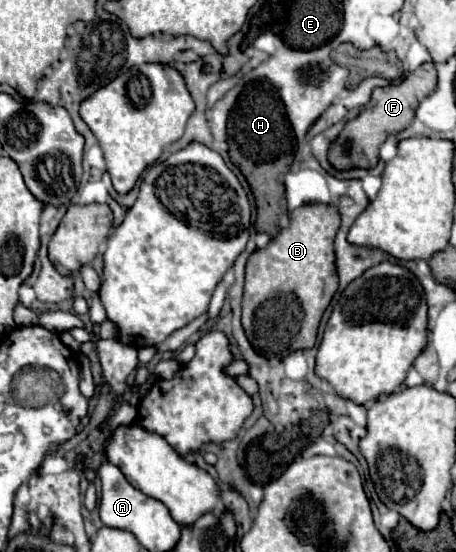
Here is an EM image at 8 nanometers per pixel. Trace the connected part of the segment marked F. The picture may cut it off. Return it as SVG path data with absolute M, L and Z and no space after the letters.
M432 61L420 65L416 71L408 73L404 77L404 81L400 83L392 83L386 87L378 87L372 93L370 103L366 105L366 111L360 113L356 119L348 121L344 125L344 129L340 131L340 135L334 139L334 143L330 143L328 149L328 161L336 171L350 171L350 169L372 169L378 163L378 149L380 145L390 137L400 133L402 129L406 129L412 119L414 119L414 111L420 105L420 101L424 101L436 87L436 65Z

